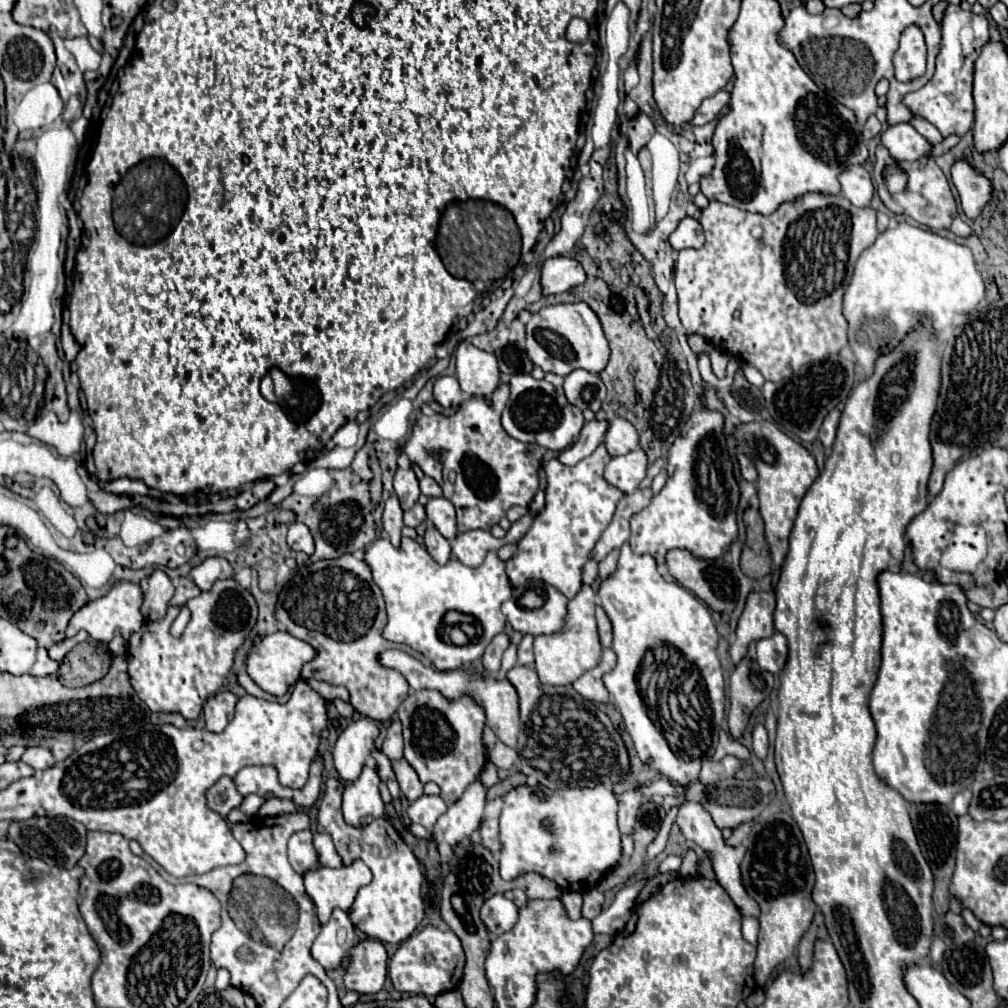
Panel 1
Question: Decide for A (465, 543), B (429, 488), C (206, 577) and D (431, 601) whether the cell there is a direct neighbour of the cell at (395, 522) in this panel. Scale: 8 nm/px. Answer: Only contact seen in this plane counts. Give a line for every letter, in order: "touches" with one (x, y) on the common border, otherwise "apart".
A: apart
B: apart
C: apart
D: touches (391, 542)

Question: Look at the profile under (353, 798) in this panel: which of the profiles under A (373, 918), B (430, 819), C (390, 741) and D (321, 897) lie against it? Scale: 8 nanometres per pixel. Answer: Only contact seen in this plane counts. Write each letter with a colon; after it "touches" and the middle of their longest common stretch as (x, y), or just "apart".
A: touches (353, 823)
B: apart
C: apart
D: apart

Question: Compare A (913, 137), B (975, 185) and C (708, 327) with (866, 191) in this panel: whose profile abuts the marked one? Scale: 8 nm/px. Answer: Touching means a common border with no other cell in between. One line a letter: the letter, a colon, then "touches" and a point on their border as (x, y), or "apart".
A: apart
B: apart
C: touches (852, 203)

